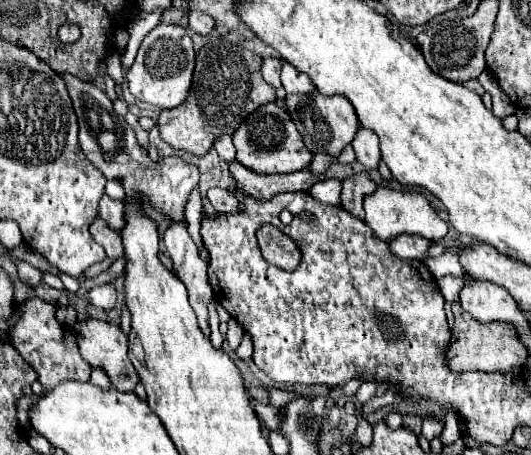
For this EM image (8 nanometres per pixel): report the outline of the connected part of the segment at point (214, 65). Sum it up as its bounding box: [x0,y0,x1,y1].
[158,41,276,155]

